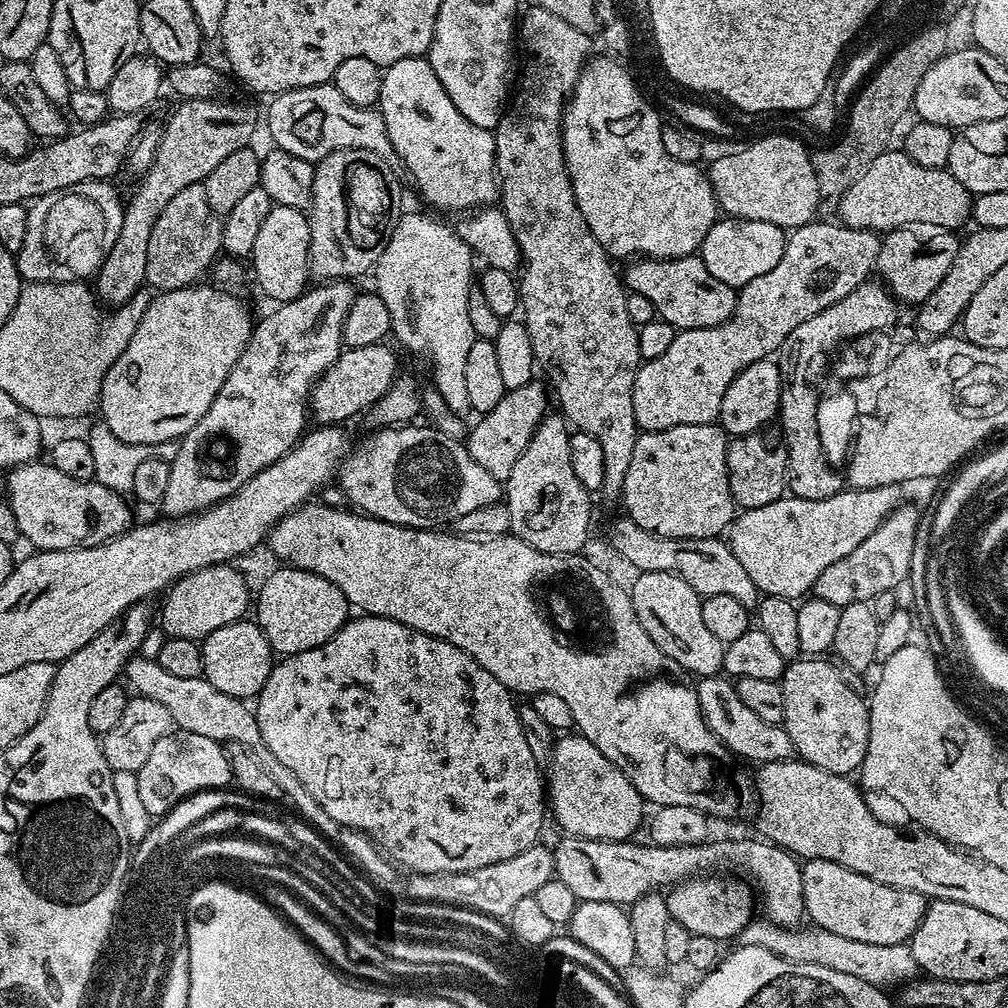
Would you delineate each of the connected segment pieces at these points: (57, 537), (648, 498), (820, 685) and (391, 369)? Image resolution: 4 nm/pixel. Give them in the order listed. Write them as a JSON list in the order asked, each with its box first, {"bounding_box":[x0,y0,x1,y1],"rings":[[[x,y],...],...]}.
[{"bounding_box":[6,462,133,552],"rings":[[[50,462],[19,464],[7,476],[6,499],[14,510],[14,518],[18,518],[20,535],[41,552],[105,544],[115,536],[124,535],[133,523],[132,508],[124,501],[127,499],[95,478],[69,478]]]},{"bounding_box":[622,423,738,540],"rings":[[[719,423],[640,432],[622,493],[627,519],[662,538],[711,540],[727,533],[738,515],[738,506],[730,494],[729,443],[730,437]]]},{"bounding_box":[782,658,870,776],"rings":[[[797,658],[785,667],[782,677],[786,694],[786,714],[782,727],[790,734],[795,755],[806,764],[812,764],[839,776],[848,776],[859,769],[866,758],[870,738],[869,701],[861,693],[850,690],[838,674],[836,664],[827,664],[824,658]]]},{"bounding_box":[308,343,398,426],"rings":[[[387,343],[371,344],[370,346],[358,346],[357,348],[345,347],[338,357],[312,385],[312,392],[308,395],[308,411],[311,419],[320,426],[340,426],[351,416],[359,412],[367,413],[372,405],[376,404],[390,390],[390,386],[396,381],[398,369],[396,369],[396,356],[387,348]]]}]

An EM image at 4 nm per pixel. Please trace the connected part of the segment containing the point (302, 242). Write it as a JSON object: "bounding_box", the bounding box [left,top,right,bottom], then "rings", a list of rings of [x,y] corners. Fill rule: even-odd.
{"bounding_box":[250,204,310,302],"rings":[[[277,204],[266,214],[258,238],[254,238],[254,250],[250,257],[250,272],[256,275],[256,284],[272,299],[283,302],[298,298],[310,284],[308,255],[310,254],[310,226],[301,209]]]}

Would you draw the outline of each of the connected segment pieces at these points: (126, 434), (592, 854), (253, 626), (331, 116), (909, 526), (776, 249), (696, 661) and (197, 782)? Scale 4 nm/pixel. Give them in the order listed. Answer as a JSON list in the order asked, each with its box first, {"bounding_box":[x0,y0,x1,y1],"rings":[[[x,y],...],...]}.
[{"bounding_box":[98,283,254,443],"rings":[[[204,283],[153,295],[134,338],[110,366],[102,382],[98,412],[123,442],[160,443],[183,438],[210,410],[226,374],[246,350],[254,316],[232,293],[235,291]]]},{"bounding_box":[552,836,806,926],"rings":[[[568,836],[567,838],[560,838],[557,844],[554,844],[554,851],[552,853],[552,863],[554,865],[554,876],[555,879],[566,882],[566,886],[575,894],[577,901],[589,900],[590,902],[610,902],[611,904],[619,904],[621,906],[629,906],[640,896],[646,895],[648,892],[653,890],[664,890],[669,886],[675,886],[680,883],[682,880],[689,878],[699,877],[701,874],[712,874],[717,870],[716,868],[733,868],[733,873],[739,874],[741,877],[747,878],[755,887],[758,889],[760,887],[760,892],[764,895],[764,912],[763,915],[767,919],[772,920],[776,924],[785,925],[785,926],[796,926],[799,925],[805,919],[806,913],[804,910],[804,895],[802,894],[802,874],[800,873],[801,865],[798,863],[797,857],[793,856],[791,852],[787,852],[785,848],[777,848],[775,844],[771,842],[765,842],[760,838],[751,838],[746,841],[730,841],[730,842],[714,842],[713,844],[700,844],[700,845],[688,845],[682,846],[666,846],[665,848],[657,846],[647,846],[648,848],[643,848],[640,844],[632,844],[636,842],[625,842],[622,840],[587,840],[581,836]]]},{"bounding_box":[202,618,274,702],"rings":[[[245,618],[214,630],[202,641],[202,662],[203,677],[214,690],[248,702],[259,696],[262,686],[266,686],[266,678],[272,673],[274,653],[259,624]]]},{"bounding_box":[268,82,401,169],"rings":[[[329,82],[327,84],[319,84],[318,86],[310,86],[309,88],[295,88],[289,92],[282,92],[271,97],[272,105],[268,108],[268,132],[272,135],[272,140],[277,149],[282,152],[289,152],[294,154],[298,158],[303,160],[311,160],[313,162],[318,162],[322,158],[326,158],[332,152],[337,152],[339,148],[365,148],[370,150],[374,154],[378,154],[378,158],[382,158],[386,163],[388,163],[391,168],[399,169],[401,167],[400,159],[398,154],[394,150],[394,146],[390,142],[390,134],[386,134],[386,122],[380,117],[379,111],[375,107],[371,108],[359,108],[354,106],[350,102],[346,102],[346,98],[342,98],[342,94],[338,94],[335,84]]]},{"bounding_box":[814,502,920,609],"rings":[[[908,502],[901,503],[892,512],[862,546],[852,550],[838,562],[826,566],[822,574],[818,574],[814,596],[817,600],[825,600],[840,609],[854,602],[871,602],[883,592],[899,589],[899,584],[908,576],[912,568],[912,555],[916,552],[916,531],[920,528],[920,512]]]},{"bounding_box":[698,218,785,290],"rings":[[[720,218],[714,226],[710,226],[706,238],[700,243],[698,255],[706,264],[706,270],[710,270],[710,274],[718,278],[718,282],[726,282],[726,286],[739,290],[746,286],[746,282],[778,266],[785,239],[785,229],[770,222]]]},{"bounding_box":[630,572,726,678],"rings":[[[642,572],[635,578],[630,584],[634,614],[638,614],[638,622],[642,622],[642,630],[650,634],[654,646],[670,657],[677,669],[685,668],[696,678],[717,675],[724,667],[726,646],[702,623],[702,598],[698,593],[669,572]]]},{"bounding_box":[136,730,232,818],"rings":[[[173,730],[167,736],[158,738],[149,760],[142,765],[136,777],[138,795],[142,797],[146,810],[154,818],[163,818],[180,800],[196,792],[227,789],[232,780],[232,767],[220,741],[202,734]]]}]

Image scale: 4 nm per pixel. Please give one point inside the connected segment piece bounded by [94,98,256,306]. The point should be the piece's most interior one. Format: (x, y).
(200, 134)

